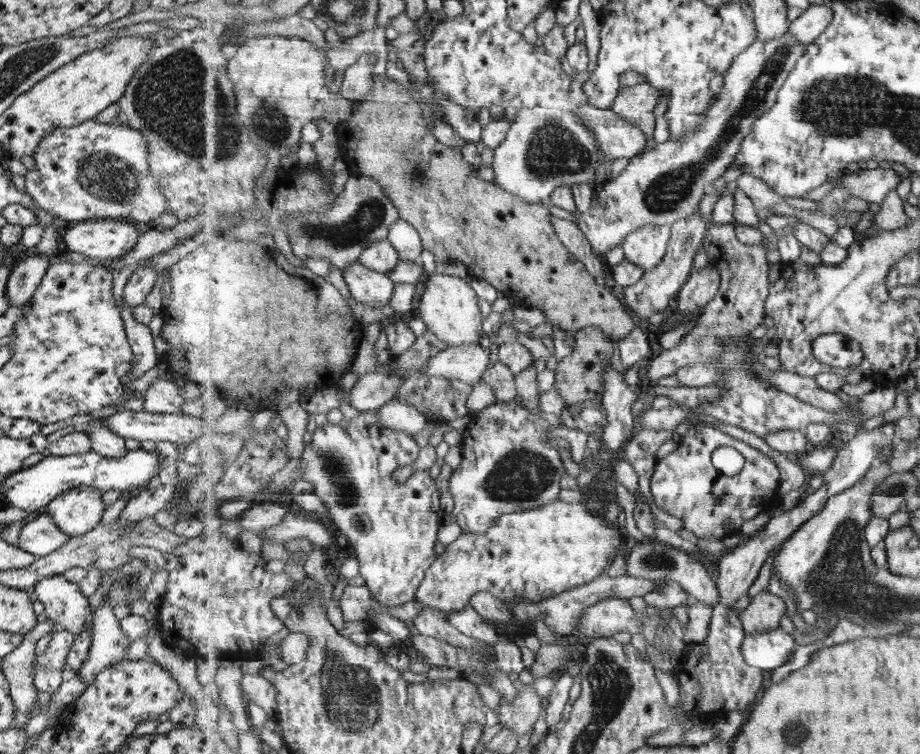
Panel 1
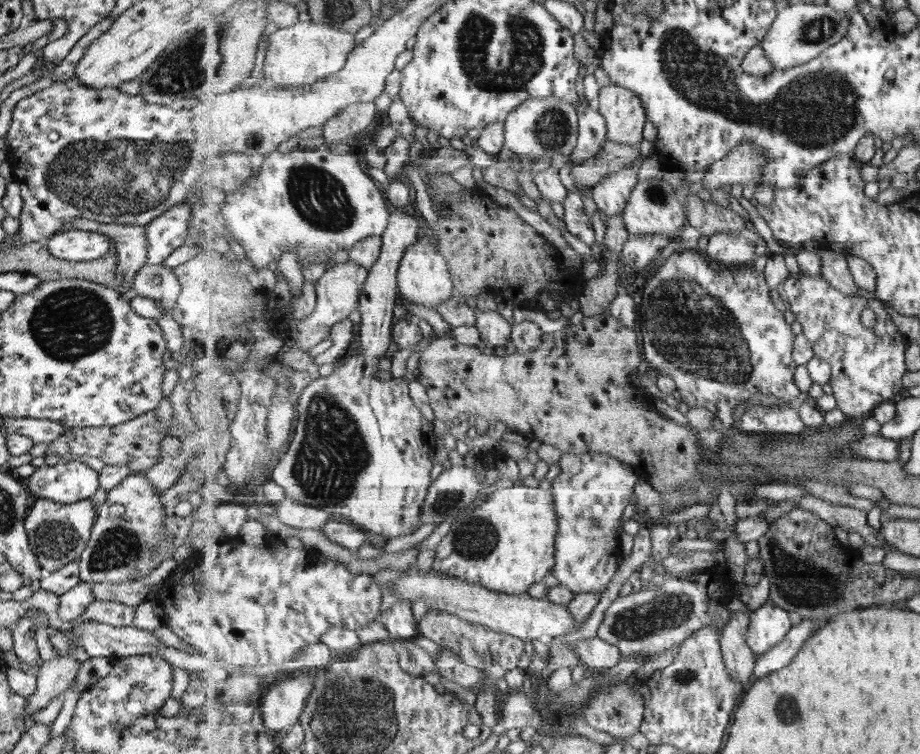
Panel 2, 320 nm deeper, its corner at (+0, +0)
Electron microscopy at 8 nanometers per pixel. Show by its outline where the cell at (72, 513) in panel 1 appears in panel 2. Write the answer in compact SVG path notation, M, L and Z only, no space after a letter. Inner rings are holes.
M78 461L41 465L28 477L31 495L59 504L90 498L98 488L98 472Z

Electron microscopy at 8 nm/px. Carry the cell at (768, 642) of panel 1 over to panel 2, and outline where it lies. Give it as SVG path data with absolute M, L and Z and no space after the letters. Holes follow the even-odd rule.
M768 600L750 615L748 645L759 656L783 642L792 629L789 612Z

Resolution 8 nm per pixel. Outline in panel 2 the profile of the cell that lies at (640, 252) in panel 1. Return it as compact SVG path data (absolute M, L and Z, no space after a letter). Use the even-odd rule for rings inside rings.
M662 175L637 183L626 210L624 221L631 235L662 234L675 238L685 224L685 212L677 200L677 190Z

